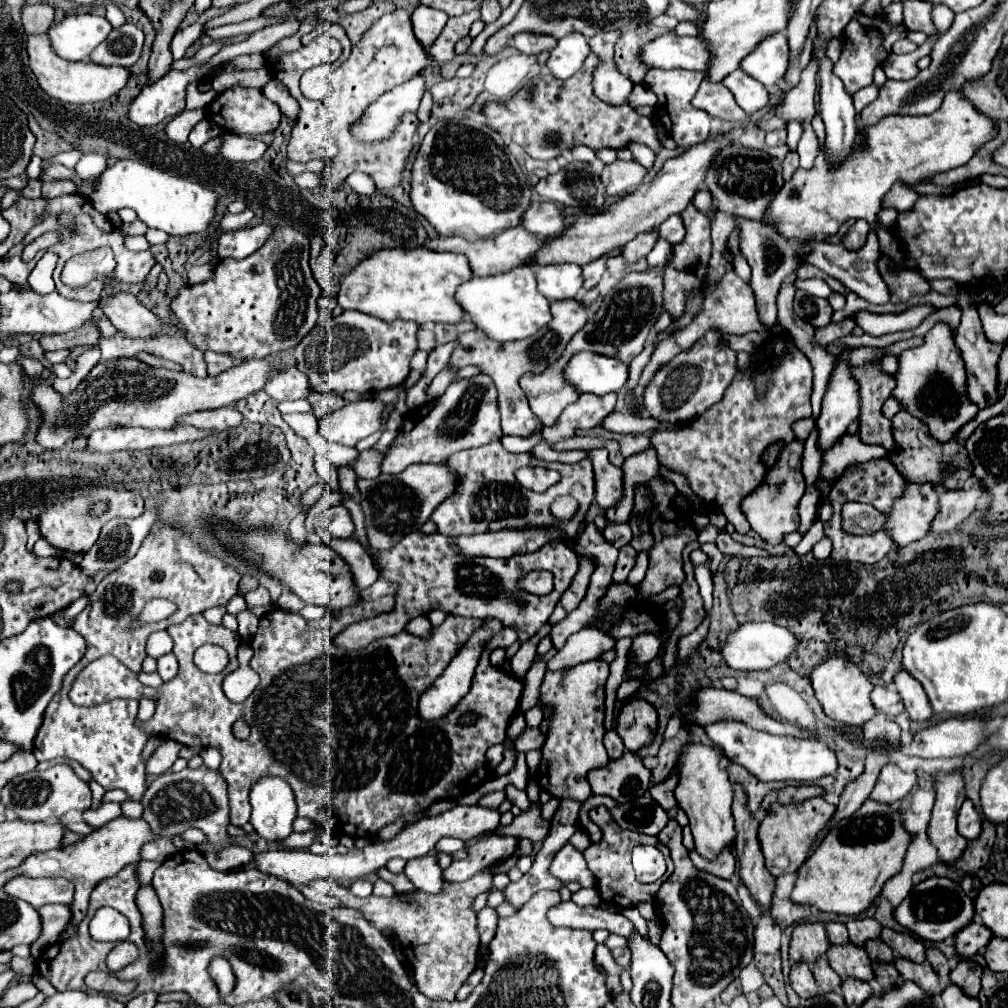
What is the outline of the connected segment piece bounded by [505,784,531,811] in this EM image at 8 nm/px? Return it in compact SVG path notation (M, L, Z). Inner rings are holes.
M508 784L505 788L505 792L508 794L508 800L513 805L518 806L523 811L529 808L531 803L525 790L518 790L516 786Z

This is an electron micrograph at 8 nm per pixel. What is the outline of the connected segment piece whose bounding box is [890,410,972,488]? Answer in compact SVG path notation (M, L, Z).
M906 410L898 412L892 418L892 426L894 426L894 438L898 442L898 448L890 454L890 460L900 470L902 476L920 482L942 482L944 488L962 488L962 484L970 478L972 464L968 462L964 446L960 446L954 440L936 442L936 438L928 434L928 426L918 418L914 418L912 414L908 414Z

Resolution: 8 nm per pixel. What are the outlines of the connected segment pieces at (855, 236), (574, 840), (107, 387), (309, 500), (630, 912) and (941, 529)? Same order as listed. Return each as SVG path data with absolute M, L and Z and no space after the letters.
M856 220L856 224L852 226L852 228L856 228L856 230L850 230L844 238L842 238L842 244L844 246L848 246L848 248L860 248L862 244L864 244L864 240L866 240L866 234L868 234L868 222L864 222L864 220Z
M580 828L580 830L570 838L570 844L572 844L574 848L578 848L580 852L584 852L584 850L590 846L590 838L588 838L588 834Z
M292 352L278 354L272 360L246 362L220 372L218 376L196 378L186 372L170 372L164 368L150 368L134 358L100 362L82 380L74 394L66 400L56 390L36 390L36 404L44 410L44 424L38 430L38 444L48 450L62 448L68 440L84 434L88 436L96 428L104 426L140 426L140 428L172 428L174 422L198 410L230 406L264 390L268 378L276 370L296 366Z
M316 484L316 486L312 486L306 494L304 494L304 498L302 498L302 502L304 502L304 506L306 506L306 510L308 510L308 506L312 506L314 502L318 502L320 500L320 496L326 492L326 486L324 484Z
M636 907L626 908L622 911L622 914L624 914L634 924L635 928L645 940L649 940L646 920L640 915Z
M972 486L970 490L942 490L940 494L940 510L930 522L932 534L946 534L954 530L976 506L982 498L980 486Z

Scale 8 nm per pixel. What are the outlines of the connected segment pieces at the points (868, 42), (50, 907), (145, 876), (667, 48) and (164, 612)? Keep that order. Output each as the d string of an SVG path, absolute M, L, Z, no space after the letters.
M856 14L850 20L850 24L844 30L846 46L840 54L840 60L834 64L834 74L844 82L844 88L848 90L848 94L854 94L860 88L872 84L874 68L880 66L888 58L888 54L892 52L892 44L904 36L906 36L906 26L900 24L898 28L892 28L892 26L888 26L888 22L882 16L868 18L868 16Z
M46 904L42 908L38 908L40 920L42 920L42 932L38 936L38 940L30 946L30 954L34 958L40 956L40 952L48 950L60 936L60 932L68 926L70 922L70 906L62 906L62 904Z
M140 860L138 866L138 876L140 876L140 884L150 884L152 882L152 874L154 870L160 866L160 862L152 862L152 860Z
M674 32L662 34L652 42L644 44L638 54L640 62L652 68L684 68L684 70L706 70L710 54L706 44L696 36L678 36Z
M156 598L156 600L150 600L144 610L140 612L140 616L136 618L136 622L132 624L132 628L138 628L142 624L150 624L150 622L158 622L158 620L164 620L168 618L170 614L176 612L176 604L172 604L170 600L164 600L164 598Z

